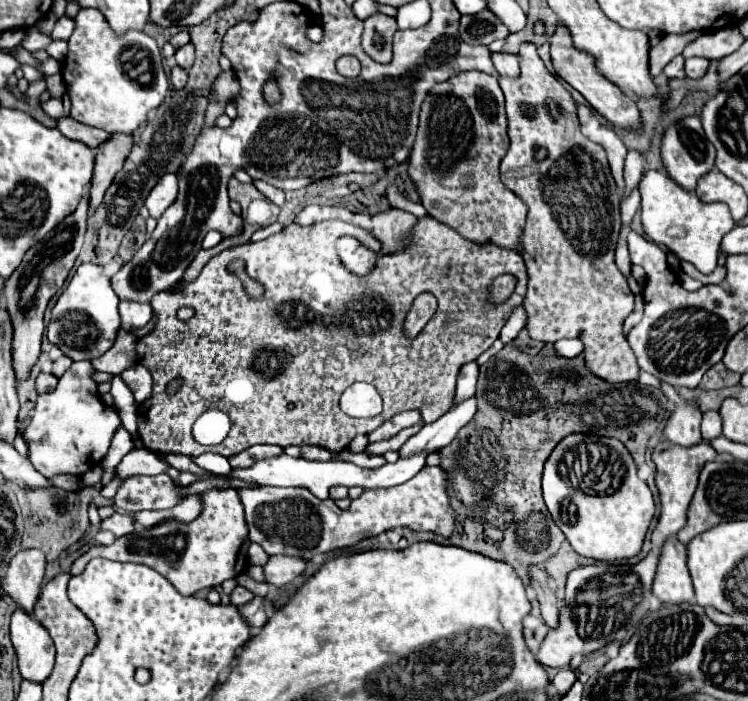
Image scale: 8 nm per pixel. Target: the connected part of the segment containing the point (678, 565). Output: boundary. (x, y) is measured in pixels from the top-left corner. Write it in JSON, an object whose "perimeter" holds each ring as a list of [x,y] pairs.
{"perimeter":[[[678,538],[664,542],[652,590],[664,606],[678,606],[694,600],[694,586],[686,560],[686,546],[682,546]]]}

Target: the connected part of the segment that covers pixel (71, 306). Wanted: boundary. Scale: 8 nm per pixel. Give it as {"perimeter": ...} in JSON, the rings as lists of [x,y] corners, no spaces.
{"perimeter":[[[98,264],[78,266],[76,274],[70,278],[70,284],[62,290],[56,306],[52,308],[48,340],[56,344],[74,362],[94,360],[102,356],[114,344],[116,332],[120,328],[118,302],[120,300],[114,294],[110,280],[104,276],[102,266]]]}

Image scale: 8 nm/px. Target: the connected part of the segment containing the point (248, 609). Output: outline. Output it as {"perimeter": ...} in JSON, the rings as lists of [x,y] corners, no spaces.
{"perimeter":[[[254,596],[250,602],[240,606],[242,616],[246,618],[246,622],[250,622],[254,628],[262,628],[268,622],[268,614],[266,614],[266,600],[262,596]]]}

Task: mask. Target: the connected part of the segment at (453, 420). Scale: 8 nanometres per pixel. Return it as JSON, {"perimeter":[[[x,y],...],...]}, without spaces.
{"perimeter":[[[468,398],[462,404],[450,408],[444,416],[440,416],[434,424],[424,424],[418,434],[414,434],[400,450],[400,458],[410,458],[418,452],[438,452],[448,446],[458,430],[472,420],[476,414],[476,398]]]}

